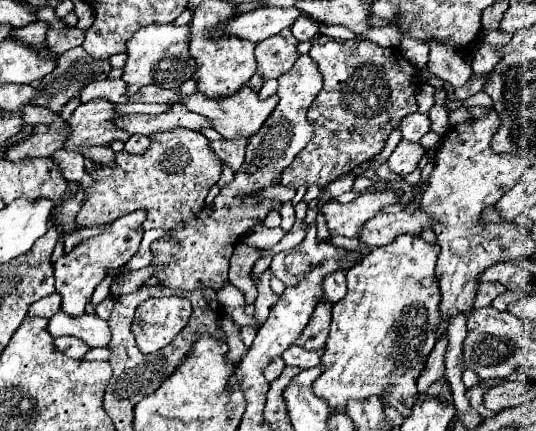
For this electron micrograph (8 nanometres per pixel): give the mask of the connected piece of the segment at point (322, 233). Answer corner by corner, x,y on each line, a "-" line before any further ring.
323,197
319,200
319,211
316,217
316,222
317,222
317,239
322,242
326,242
327,238
329,237
329,231
328,228
326,227
326,221
324,214
322,213
322,205
326,202

